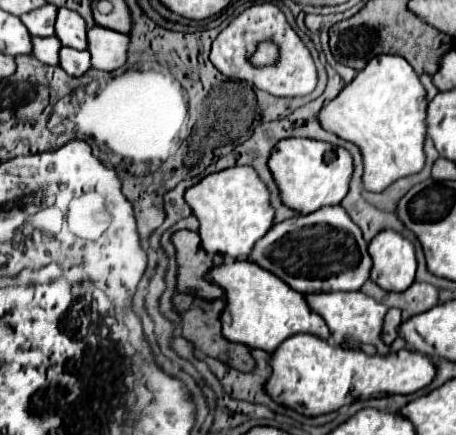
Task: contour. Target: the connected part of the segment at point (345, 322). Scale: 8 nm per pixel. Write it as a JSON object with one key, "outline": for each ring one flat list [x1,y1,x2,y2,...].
{"outline":[[351,291,351,293,315,293,315,295,305,295,305,299,309,301,311,309,315,309,325,323,329,325,331,333,333,333,333,343,341,345,345,341,345,337,353,337,359,339,361,343,369,343,377,349,379,355,389,353,389,347,383,343,381,335,383,335,383,323,385,323,385,315,389,311,387,305,375,301,373,297,361,293,361,291]]}

